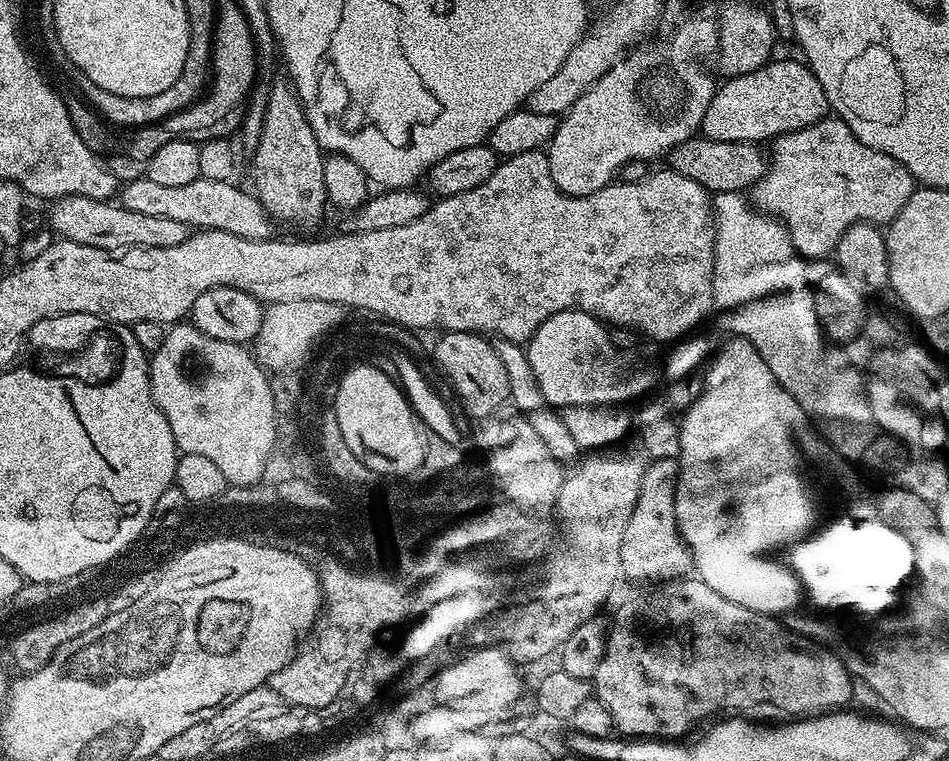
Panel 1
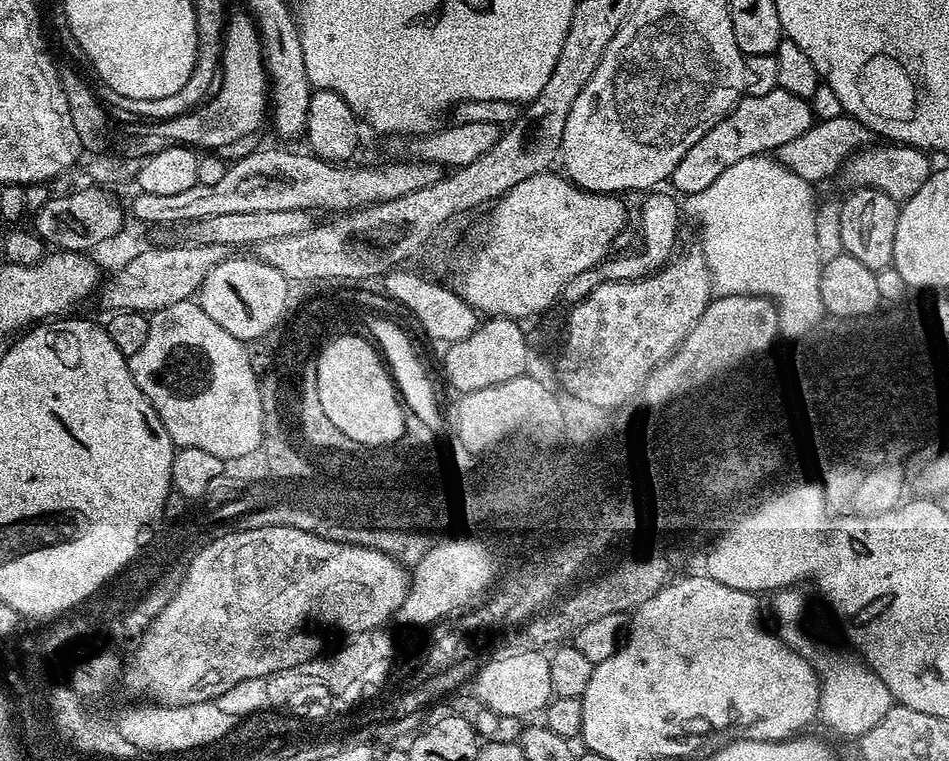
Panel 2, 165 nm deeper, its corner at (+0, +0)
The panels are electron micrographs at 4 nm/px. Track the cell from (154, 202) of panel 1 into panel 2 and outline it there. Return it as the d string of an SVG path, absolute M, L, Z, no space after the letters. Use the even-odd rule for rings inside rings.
M83 186L68 190L65 196L53 195L41 209L34 213L34 231L45 245L62 252L91 253L91 248L107 242L111 236L116 236L124 228L126 212L120 209L120 204L112 196L107 196L100 186Z

